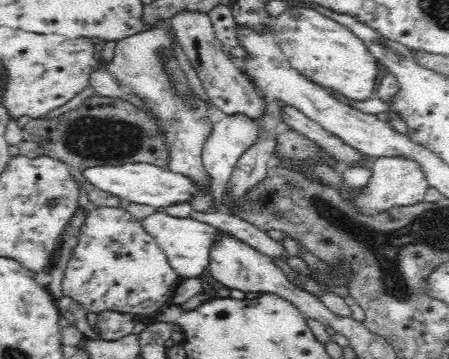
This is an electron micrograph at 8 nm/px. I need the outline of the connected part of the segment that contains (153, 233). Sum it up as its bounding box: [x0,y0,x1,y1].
[139,210,228,278]

